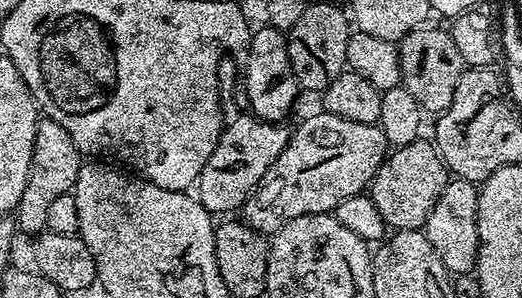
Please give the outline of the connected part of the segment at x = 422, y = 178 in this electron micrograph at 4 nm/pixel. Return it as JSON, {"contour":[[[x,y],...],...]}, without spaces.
{"contour":[[[420,140],[392,149],[372,180],[369,193],[377,212],[387,221],[392,231],[423,230],[429,212],[437,204],[445,184],[449,181],[449,171],[435,148],[434,141]]]}

